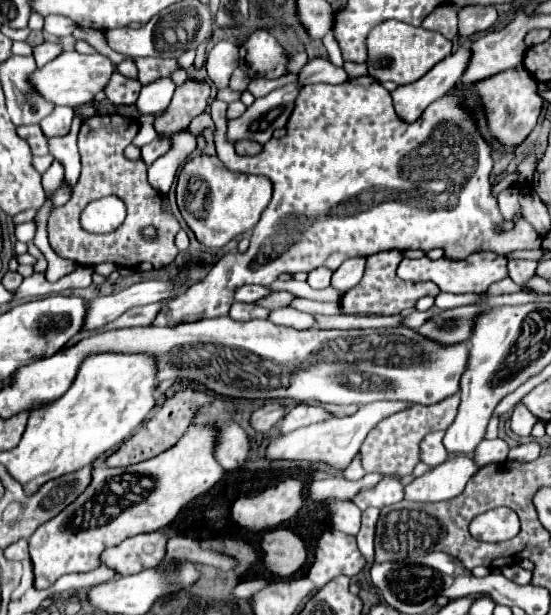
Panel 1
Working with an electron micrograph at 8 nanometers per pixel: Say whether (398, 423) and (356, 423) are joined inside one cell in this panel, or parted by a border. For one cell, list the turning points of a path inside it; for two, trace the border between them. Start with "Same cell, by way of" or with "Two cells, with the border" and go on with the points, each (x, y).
Two cells, with the border (360, 453), (363, 442), (368, 438), (370, 431), (377, 427), (379, 422), (414, 405)

